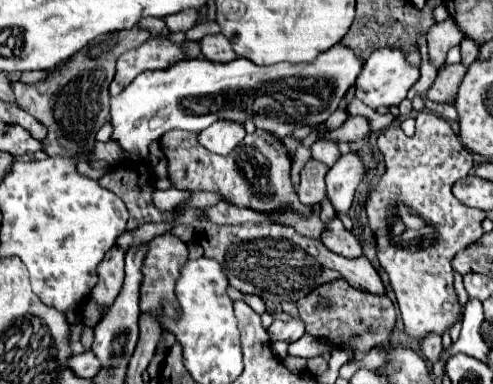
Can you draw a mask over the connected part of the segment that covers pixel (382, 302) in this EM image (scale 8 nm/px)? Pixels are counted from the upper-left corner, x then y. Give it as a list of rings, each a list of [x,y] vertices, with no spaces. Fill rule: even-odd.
[[[332,280],[328,284],[318,286],[308,296],[300,298],[296,302],[300,318],[306,322],[306,332],[314,338],[326,338],[336,348],[342,346],[352,336],[364,336],[368,332],[378,332],[388,340],[398,316],[394,310],[394,304],[388,296],[374,296],[362,290],[352,288],[344,280]]]

